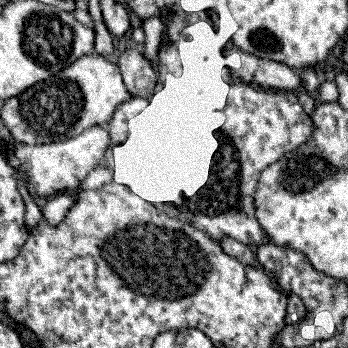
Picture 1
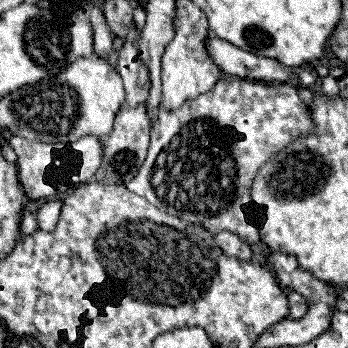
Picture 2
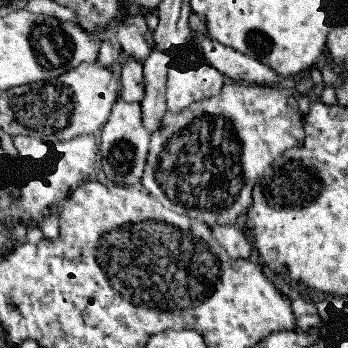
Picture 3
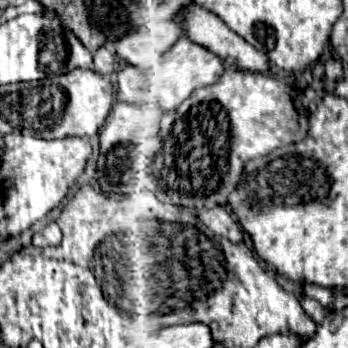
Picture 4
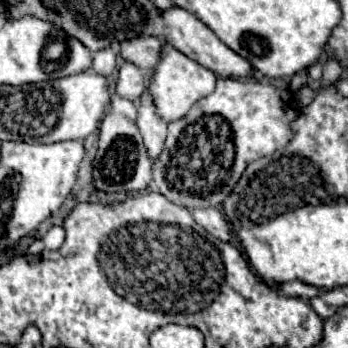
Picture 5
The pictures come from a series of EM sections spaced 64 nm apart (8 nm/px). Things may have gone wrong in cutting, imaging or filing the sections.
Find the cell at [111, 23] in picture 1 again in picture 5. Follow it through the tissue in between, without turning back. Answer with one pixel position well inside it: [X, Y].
[144, 52]

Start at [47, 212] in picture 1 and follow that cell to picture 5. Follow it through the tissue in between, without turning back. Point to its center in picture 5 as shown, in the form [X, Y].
[55, 238]

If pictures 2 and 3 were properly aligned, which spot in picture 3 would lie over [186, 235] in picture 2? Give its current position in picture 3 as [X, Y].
[190, 236]

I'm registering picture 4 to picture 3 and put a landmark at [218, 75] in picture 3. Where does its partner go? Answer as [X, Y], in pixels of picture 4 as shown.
[223, 63]

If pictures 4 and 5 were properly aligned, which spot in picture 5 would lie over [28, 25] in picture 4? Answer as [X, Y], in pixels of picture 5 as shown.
[27, 22]

